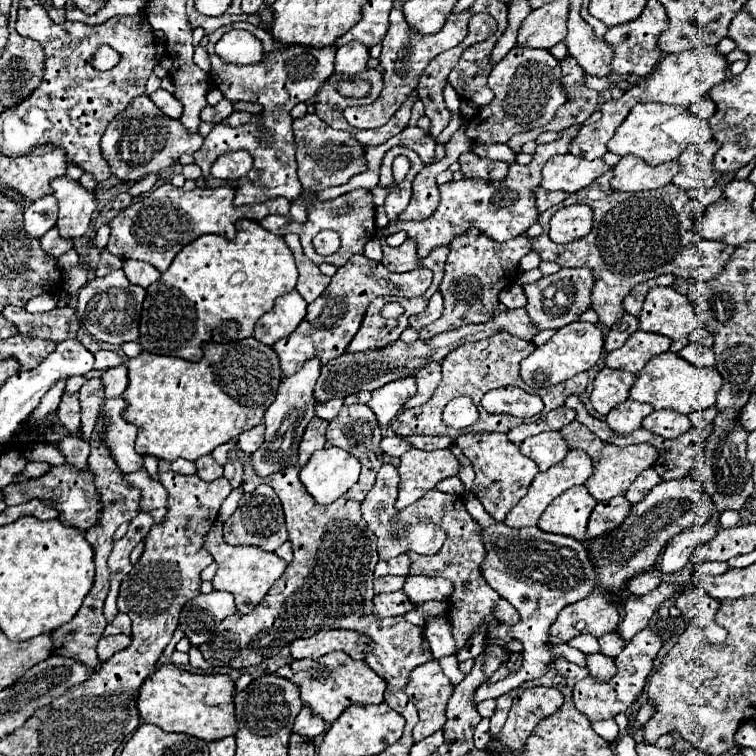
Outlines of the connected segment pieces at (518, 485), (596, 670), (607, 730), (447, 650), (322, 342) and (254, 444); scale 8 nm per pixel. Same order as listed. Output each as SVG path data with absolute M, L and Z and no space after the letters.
M466 432L460 438L456 438L452 444L460 446L462 454L472 462L472 468L476 472L472 494L482 502L486 512L496 520L506 518L506 514L526 496L530 482L540 472L536 462L524 456L520 448L512 444L506 434L500 432Z
M604 654L586 656L586 662L588 662L590 676L594 676L596 682L608 682L608 678L612 678L616 674L614 660L608 658L608 656L604 656Z
M614 720L592 722L592 728L594 728L594 732L596 732L598 736L602 736L602 738L604 738L604 740L608 740L608 742L614 742L614 740L618 738L618 734L620 734L618 724L616 724Z
M440 616L428 618L426 620L426 638L430 642L430 650L432 650L434 660L456 654L456 644L452 638L452 628L450 628L448 620L444 620Z
M362 254L352 256L344 266L336 270L330 286L314 302L308 304L308 314L300 322L300 326L288 338L282 338L272 346L280 358L282 374L284 376L294 374L312 356L320 356L322 364L326 364L328 360L344 354L350 340L358 332L370 302L376 296L386 296L386 294L404 296L404 298L422 296L430 288L430 282L432 282L432 272L428 268L394 274L388 268L384 268L380 262L372 262Z
M258 424L258 426L254 426L252 430L242 432L240 438L238 438L238 446L240 446L244 452L248 452L248 454L256 452L262 442L264 442L264 424Z

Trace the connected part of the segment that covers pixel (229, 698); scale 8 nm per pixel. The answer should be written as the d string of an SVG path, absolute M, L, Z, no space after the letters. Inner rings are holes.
M164 664L154 674L146 678L138 696L138 710L144 722L156 724L164 732L184 732L200 740L212 742L224 736L234 736L238 732L236 712L234 712L234 680L228 674L192 674L174 664Z

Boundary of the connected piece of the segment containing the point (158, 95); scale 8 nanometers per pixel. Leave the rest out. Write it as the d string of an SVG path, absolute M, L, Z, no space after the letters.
M156 90L150 98L154 100L154 104L156 104L166 116L170 116L170 118L180 118L182 106L180 106L180 100L178 100L174 94L170 94L170 92L166 92L166 90Z

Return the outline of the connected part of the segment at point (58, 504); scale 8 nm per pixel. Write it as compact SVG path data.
M64 464L64 466L54 466L48 474L44 474L42 478L34 478L28 482L20 482L20 484L8 484L4 488L4 502L8 506L12 504L24 504L32 498L42 500L46 506L52 506L54 510L60 512L60 520L66 526L74 526L82 532L90 530L92 526L96 526L96 522L100 520L100 494L94 486L94 476L86 470L78 470L72 464Z

